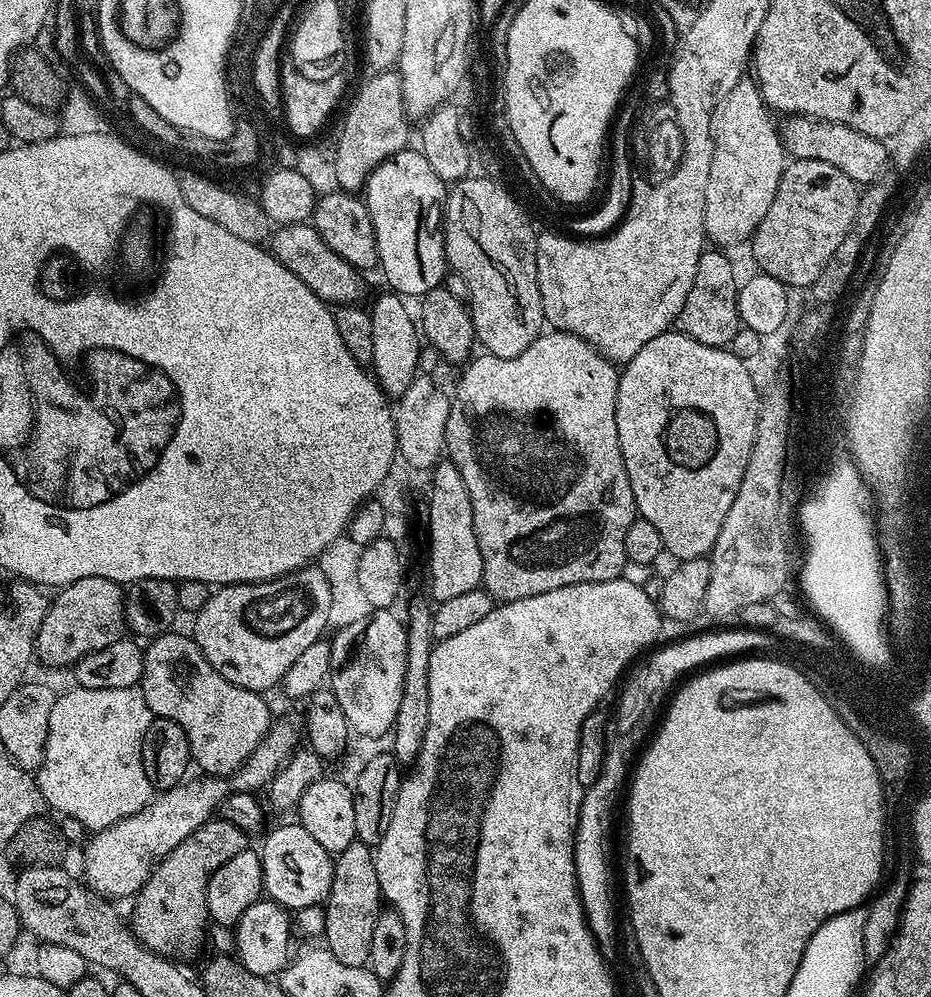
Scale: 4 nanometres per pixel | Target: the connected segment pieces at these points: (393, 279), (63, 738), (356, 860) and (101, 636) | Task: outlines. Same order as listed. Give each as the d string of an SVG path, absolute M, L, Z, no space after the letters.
M405 150L384 160L368 175L366 185L366 203L368 213L374 222L376 249L380 255L379 271L384 271L388 279L387 287L391 291L405 297L422 298L430 290L441 287L446 275L444 258L444 206L446 203L446 187L442 178L434 174L434 166L426 162L423 152Z
M72 686L69 692L60 692L56 697L52 711L50 712L49 734L46 738L45 758L40 768L35 773L36 784L40 788L43 796L43 803L48 808L52 807L54 811L60 812L61 817L69 816L70 818L78 818L78 822L82 822L85 829L99 830L101 828L109 828L114 826L114 822L118 822L122 818L130 818L138 810L142 810L152 801L154 789L150 778L144 769L144 759L142 758L142 742L146 738L146 730L153 720L152 706L146 702L146 698L140 692L139 687L123 688L122 690L90 690L89 688L81 688Z
M359 842L351 844L335 857L332 866L332 885L323 907L325 928L322 940L327 949L339 962L344 962L350 967L367 965L374 924L382 909L378 870L373 849L369 845Z
M82 578L55 593L48 613L36 635L34 652L56 668L74 666L83 656L94 654L114 642L126 632L124 622L124 593L121 585L106 578Z

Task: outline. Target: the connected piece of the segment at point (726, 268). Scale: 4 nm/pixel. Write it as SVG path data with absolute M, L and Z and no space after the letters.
M706 250L698 258L698 266L694 270L694 286L690 286L686 302L682 302L682 310L678 314L674 328L675 331L694 338L694 342L702 342L702 346L728 348L742 325L736 297L736 268L720 252L723 251Z

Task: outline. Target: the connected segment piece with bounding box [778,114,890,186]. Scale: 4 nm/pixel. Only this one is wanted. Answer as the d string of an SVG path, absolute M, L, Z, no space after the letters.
M789 115L785 124L779 125L780 140L784 143L784 151L792 160L821 160L830 162L830 166L838 166L846 178L853 180L858 186L869 186L884 176L884 167L888 164L890 149L883 139L867 136L845 124L835 124L829 120L813 120L811 116Z

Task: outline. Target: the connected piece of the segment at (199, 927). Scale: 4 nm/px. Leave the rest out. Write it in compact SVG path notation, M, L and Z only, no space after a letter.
M213 818L198 826L190 838L178 842L178 846L174 846L174 850L170 850L170 854L152 869L148 880L134 897L136 905L132 908L130 927L136 939L160 956L184 961L198 955L200 947L205 947L206 929L210 924L206 906L210 878L222 862L230 862L234 854L249 851L248 840L249 833L238 826Z

